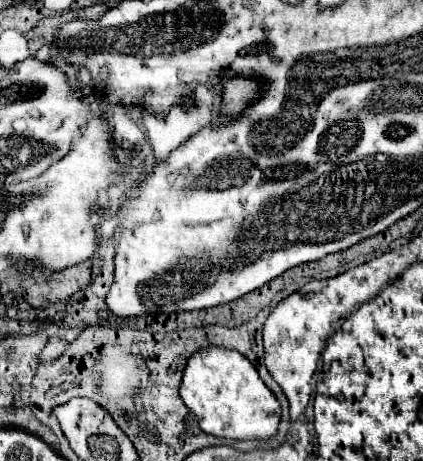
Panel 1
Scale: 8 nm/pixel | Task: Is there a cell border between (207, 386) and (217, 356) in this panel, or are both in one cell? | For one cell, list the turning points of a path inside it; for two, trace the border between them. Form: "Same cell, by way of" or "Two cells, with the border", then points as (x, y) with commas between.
Same cell, by way of (219, 373)

